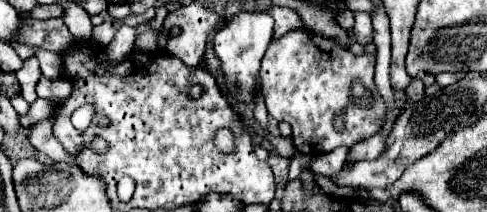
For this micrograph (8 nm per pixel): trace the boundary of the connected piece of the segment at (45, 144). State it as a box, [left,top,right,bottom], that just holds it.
[29,116,77,166]

